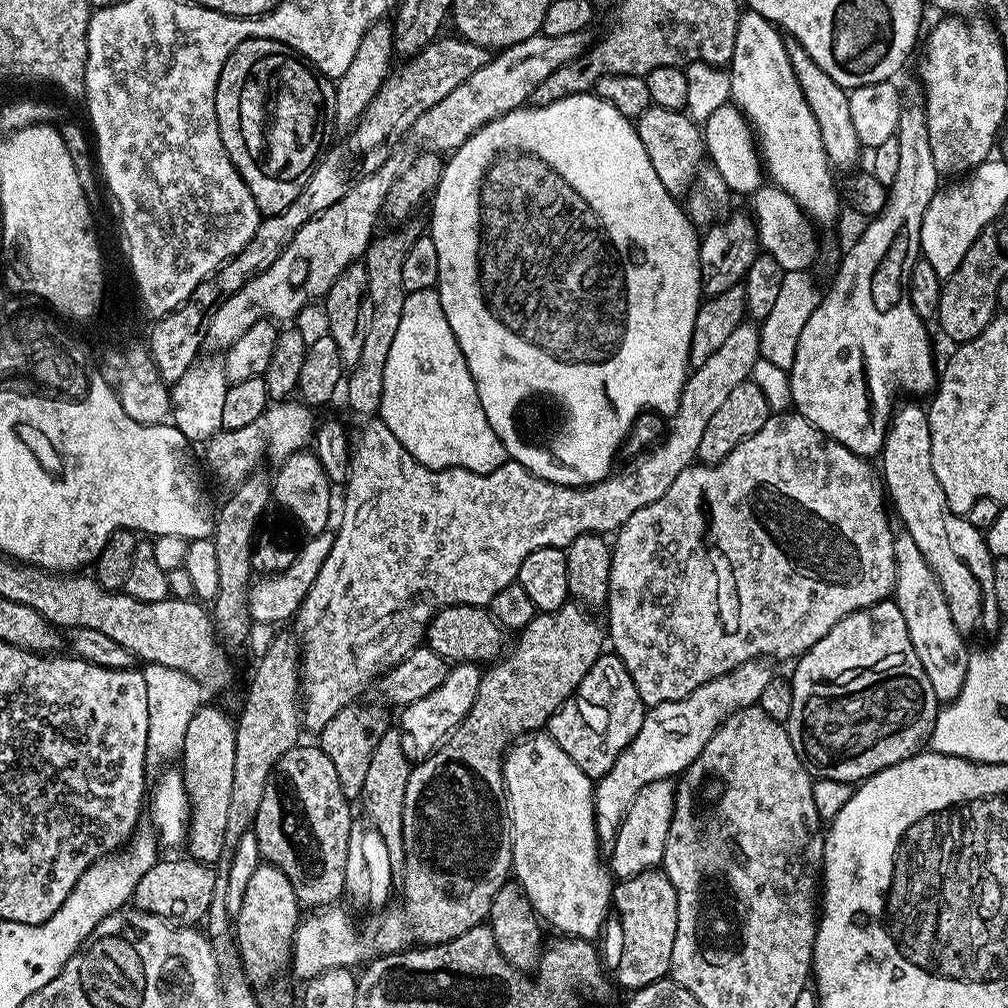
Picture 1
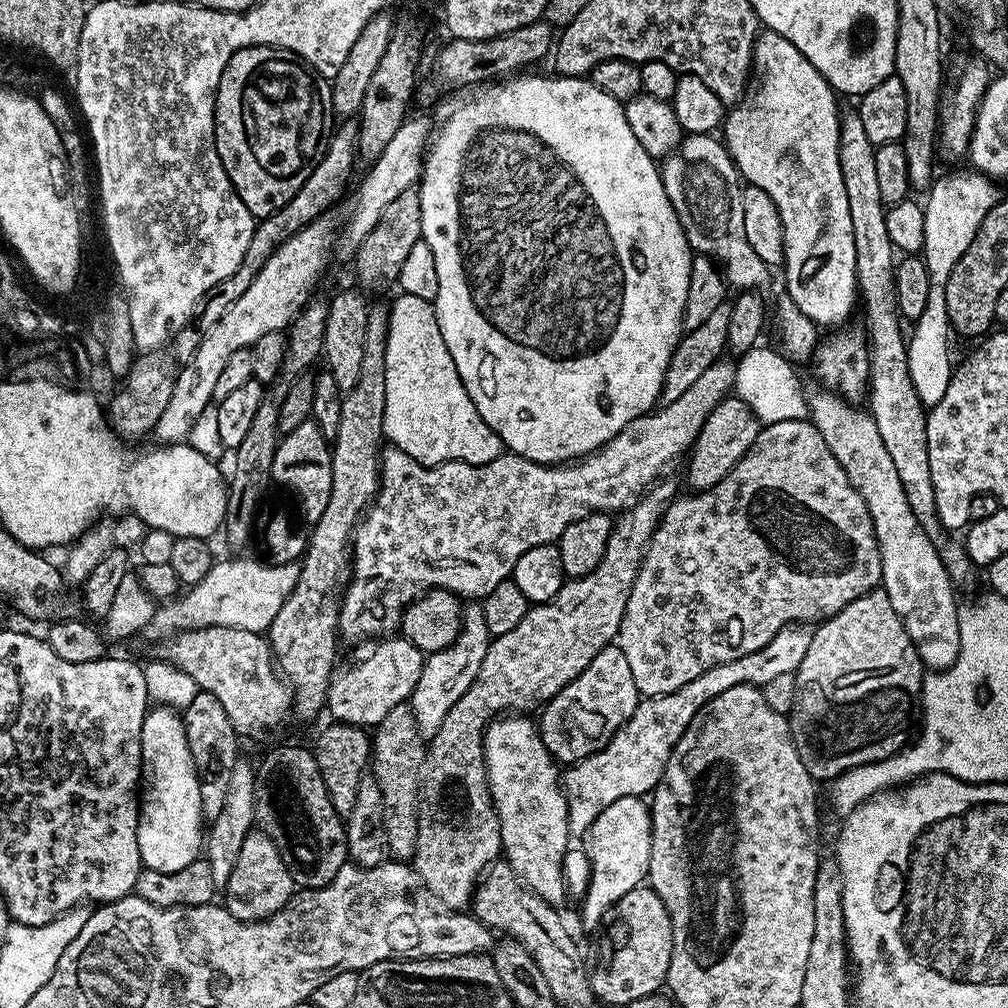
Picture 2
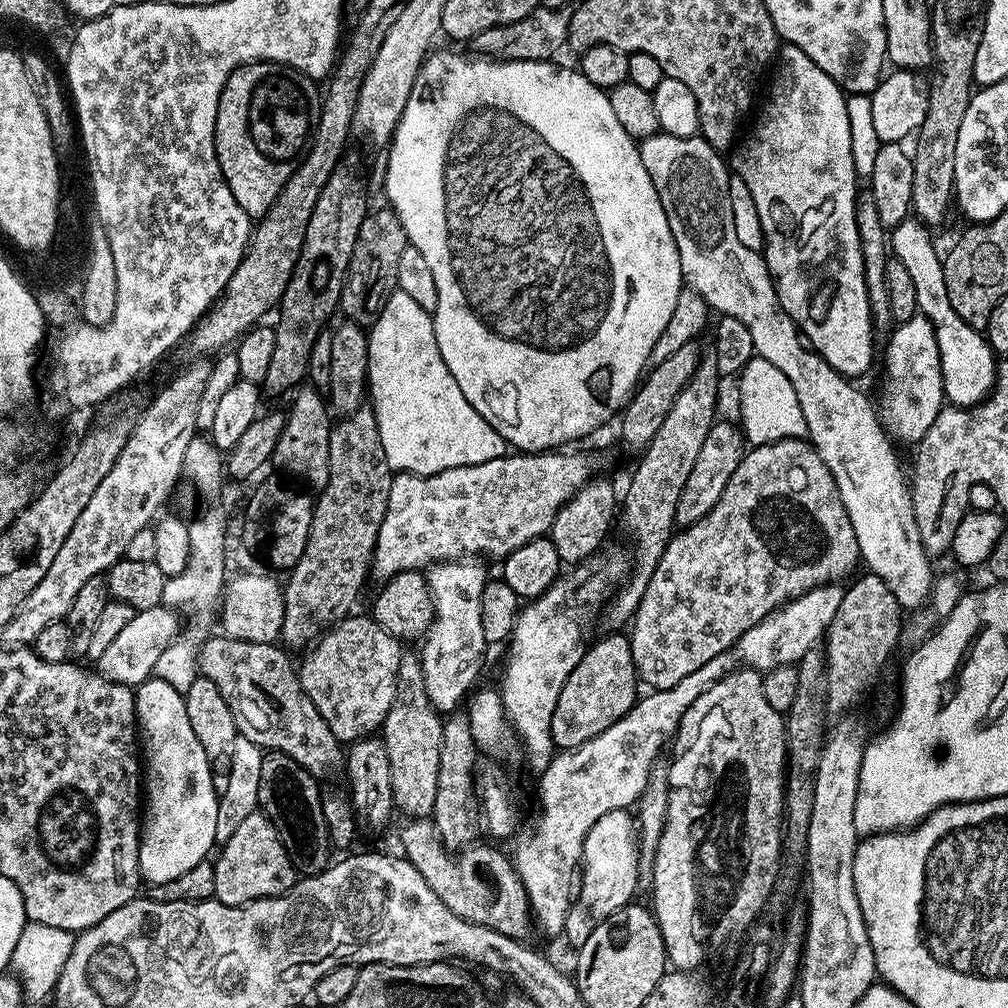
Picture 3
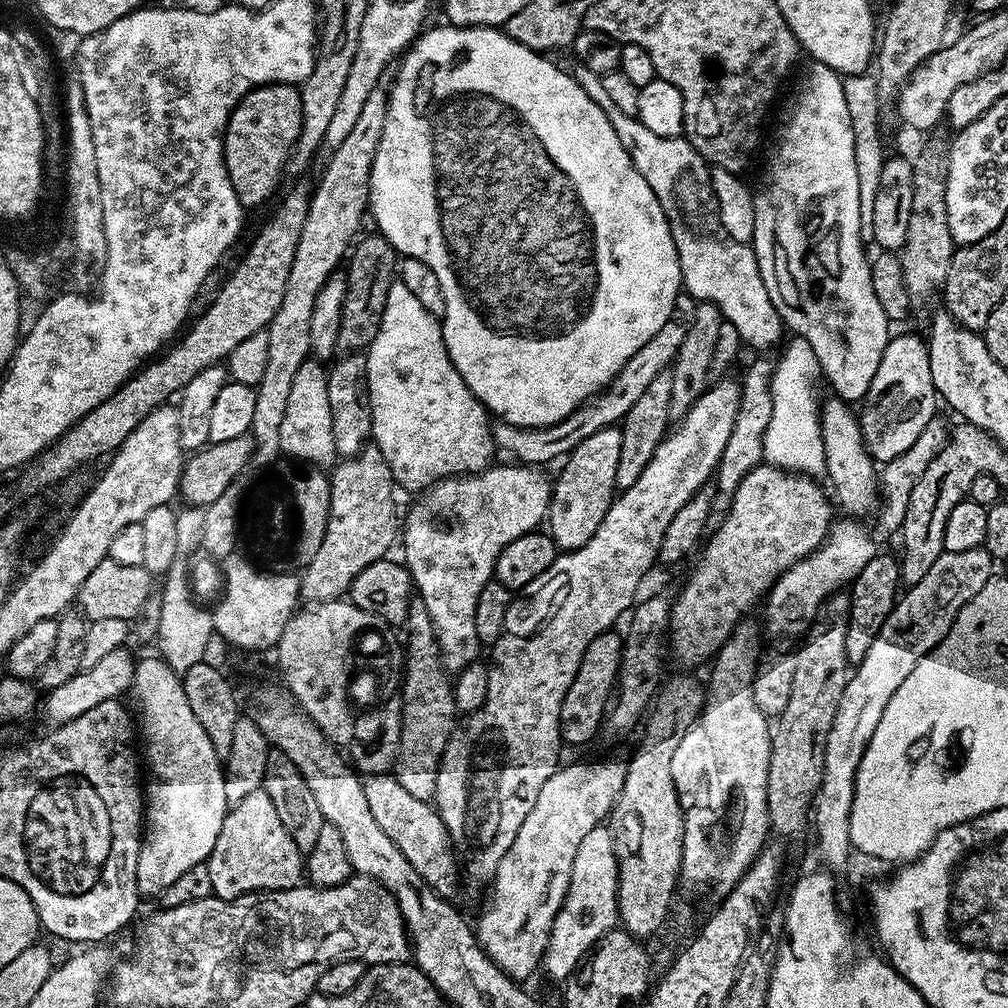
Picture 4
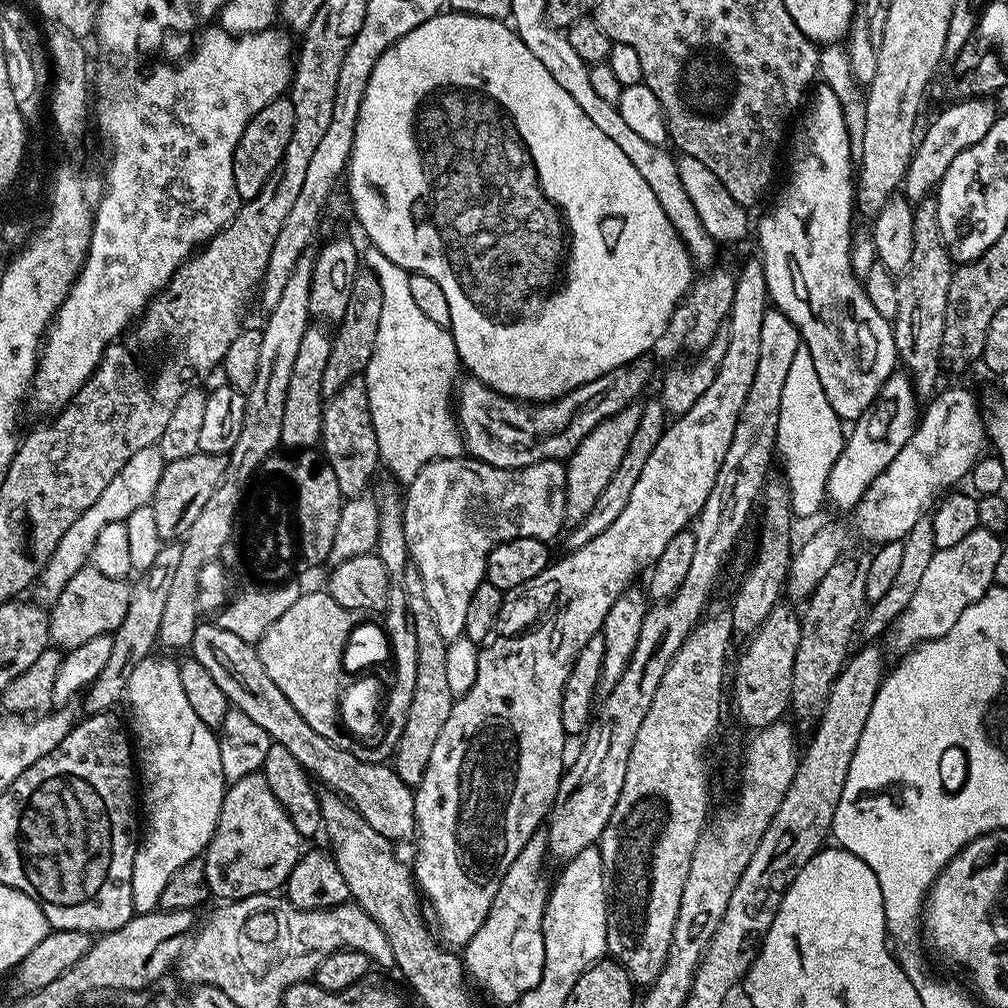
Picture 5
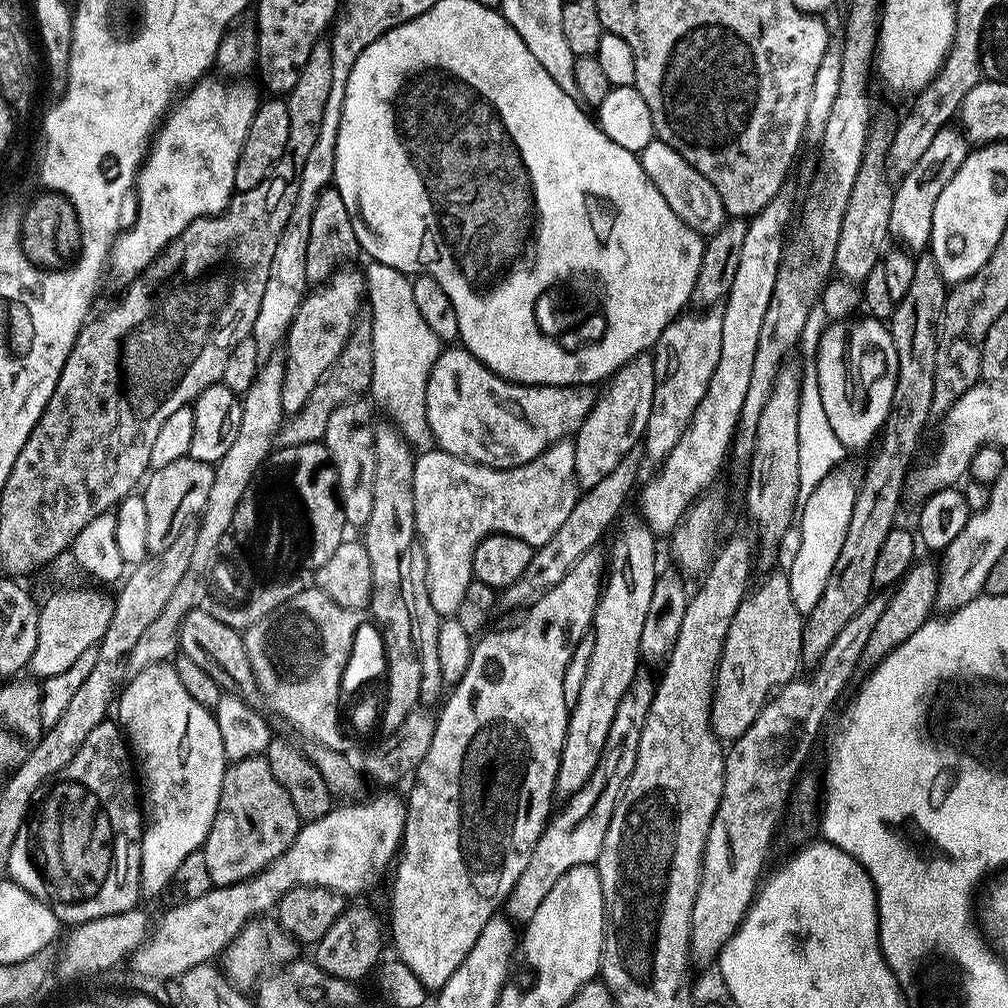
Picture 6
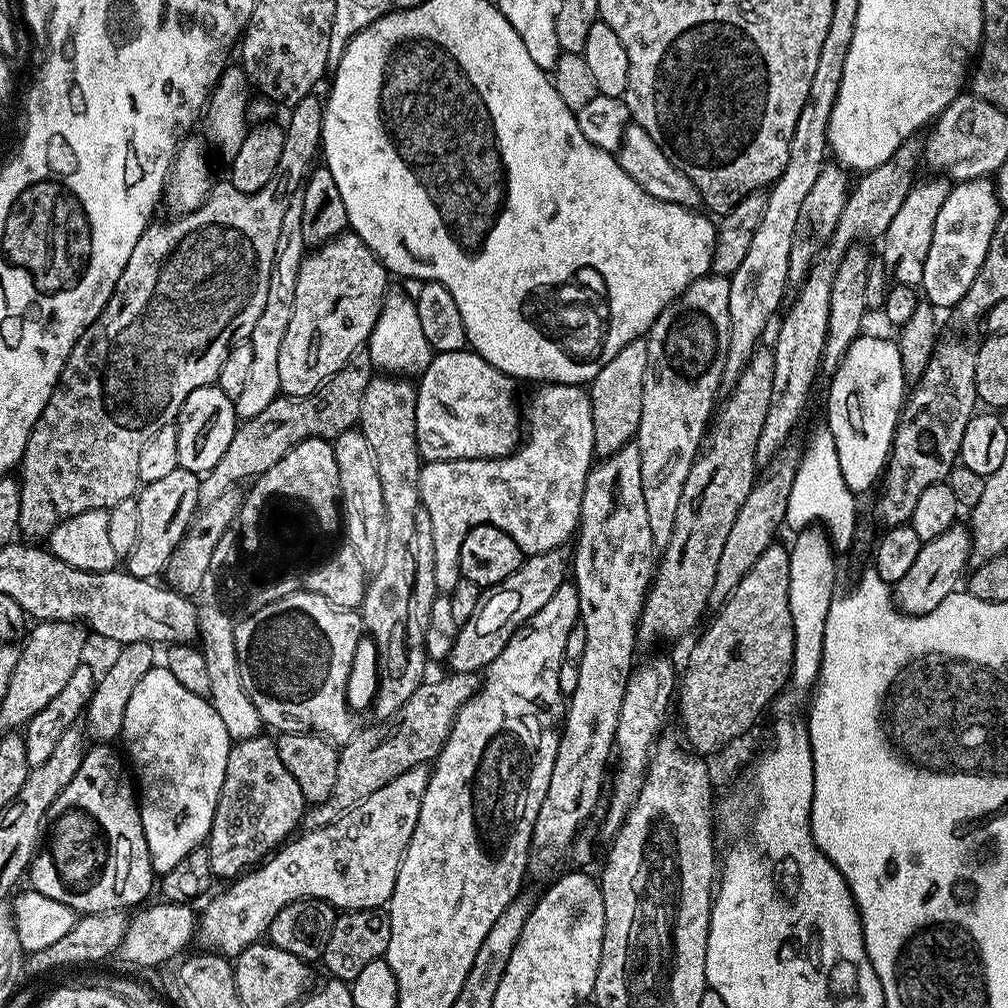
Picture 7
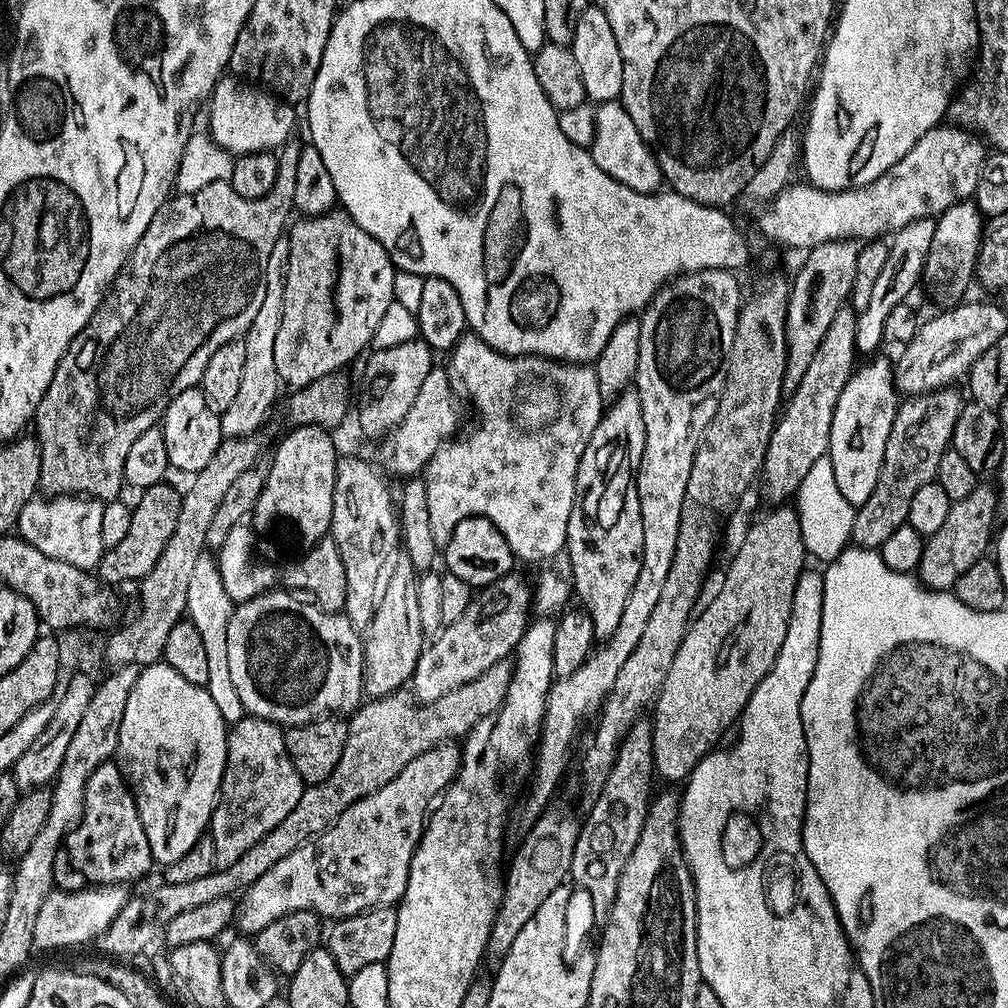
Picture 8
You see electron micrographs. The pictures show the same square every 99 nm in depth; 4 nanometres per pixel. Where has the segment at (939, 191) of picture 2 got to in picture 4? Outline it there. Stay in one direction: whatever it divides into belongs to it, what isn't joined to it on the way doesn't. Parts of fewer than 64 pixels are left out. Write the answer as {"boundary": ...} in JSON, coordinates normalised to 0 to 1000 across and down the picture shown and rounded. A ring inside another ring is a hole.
{"boundary":[[[886,332],[863,379],[863,387],[851,405],[855,435],[866,457],[880,458],[891,454],[891,450],[899,450],[930,412],[929,401],[931,390],[925,378],[922,342],[909,333]]]}

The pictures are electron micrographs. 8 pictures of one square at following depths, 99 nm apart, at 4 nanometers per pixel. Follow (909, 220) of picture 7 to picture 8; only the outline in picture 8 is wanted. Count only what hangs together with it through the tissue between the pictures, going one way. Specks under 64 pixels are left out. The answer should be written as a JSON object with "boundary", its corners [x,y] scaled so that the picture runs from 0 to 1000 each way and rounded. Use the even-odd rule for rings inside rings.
{"boundary":[[[928,217],[907,218],[898,226],[884,235],[879,264],[875,268],[867,288],[863,291],[863,300],[859,308],[855,308],[849,314],[849,347],[850,350],[865,349],[872,341],[878,340],[877,324],[879,314],[887,304],[898,301],[901,293],[909,286],[909,281],[914,281],[917,272],[917,261],[920,253],[923,252],[923,240],[927,237],[927,228],[930,224]]]}

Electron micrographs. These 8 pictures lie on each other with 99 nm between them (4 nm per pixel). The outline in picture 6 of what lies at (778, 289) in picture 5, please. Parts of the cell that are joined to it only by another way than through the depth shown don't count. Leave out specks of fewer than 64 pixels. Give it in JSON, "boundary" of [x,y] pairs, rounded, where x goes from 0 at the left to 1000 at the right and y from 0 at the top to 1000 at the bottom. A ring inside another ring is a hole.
{"boundary":[[[855,315],[822,320],[813,333],[808,358],[819,415],[823,415],[823,423],[839,446],[857,444],[873,433],[885,405],[890,375],[890,347],[884,326],[876,318]]]}

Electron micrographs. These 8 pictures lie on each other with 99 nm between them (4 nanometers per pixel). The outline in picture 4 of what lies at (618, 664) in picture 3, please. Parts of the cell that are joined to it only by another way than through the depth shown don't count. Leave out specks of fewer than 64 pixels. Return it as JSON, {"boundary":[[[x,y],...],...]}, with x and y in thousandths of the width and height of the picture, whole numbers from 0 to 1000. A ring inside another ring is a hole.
{"boundary":[[[611,625],[593,629],[589,637],[581,641],[573,669],[569,669],[569,677],[565,677],[565,685],[562,685],[562,692],[558,692],[556,701],[556,733],[561,739],[579,738],[589,733],[591,725],[597,722],[615,669],[615,650],[618,647],[619,637]]]}

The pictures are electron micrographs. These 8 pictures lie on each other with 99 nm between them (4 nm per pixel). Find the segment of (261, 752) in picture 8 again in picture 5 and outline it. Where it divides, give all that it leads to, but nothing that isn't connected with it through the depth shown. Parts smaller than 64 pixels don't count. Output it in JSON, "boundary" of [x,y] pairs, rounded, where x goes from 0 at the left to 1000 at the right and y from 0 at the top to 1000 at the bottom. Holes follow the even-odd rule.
{"boundary":[[[261,765],[229,775],[222,787],[214,825],[200,849],[207,886],[218,895],[277,886],[286,876],[288,863],[298,853],[298,837],[300,831],[292,823],[292,815],[288,815],[276,792],[272,792]]]}

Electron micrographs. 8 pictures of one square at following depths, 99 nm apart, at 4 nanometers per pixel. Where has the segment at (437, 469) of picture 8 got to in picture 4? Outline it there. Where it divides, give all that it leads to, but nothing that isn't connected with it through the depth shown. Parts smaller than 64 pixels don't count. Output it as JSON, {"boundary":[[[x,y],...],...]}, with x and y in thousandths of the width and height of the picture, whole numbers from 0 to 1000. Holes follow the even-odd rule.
{"boundary":[[[492,463],[436,476],[424,485],[421,500],[406,510],[405,521],[399,524],[399,556],[409,569],[415,594],[423,597],[435,633],[437,657],[445,669],[459,667],[478,646],[470,625],[470,601],[474,601],[478,581],[489,574],[494,550],[510,534],[533,527],[541,519],[548,497],[549,477],[543,476],[535,463]],[[432,512],[445,512],[452,521],[439,524],[432,520]]]}

